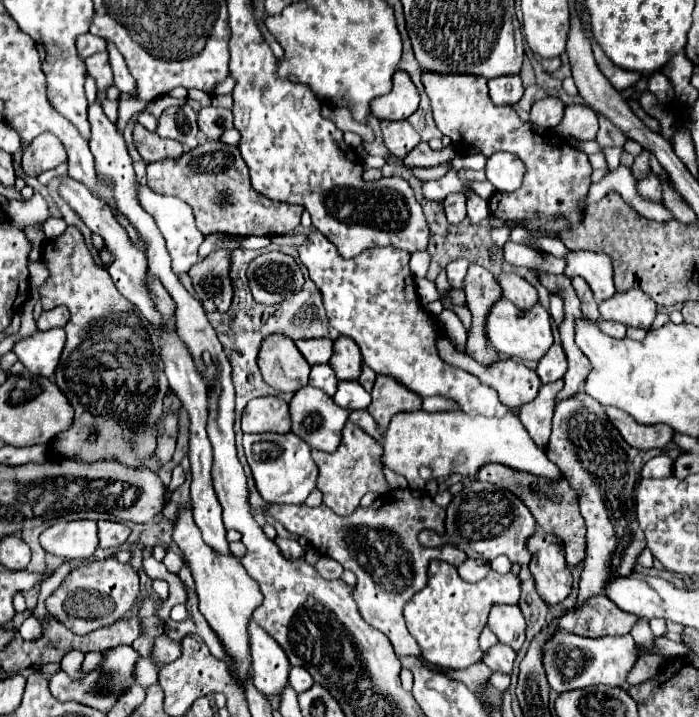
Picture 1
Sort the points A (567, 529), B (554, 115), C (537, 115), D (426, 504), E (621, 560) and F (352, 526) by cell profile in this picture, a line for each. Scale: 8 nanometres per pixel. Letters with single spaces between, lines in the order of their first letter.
A
B C
D F
E

